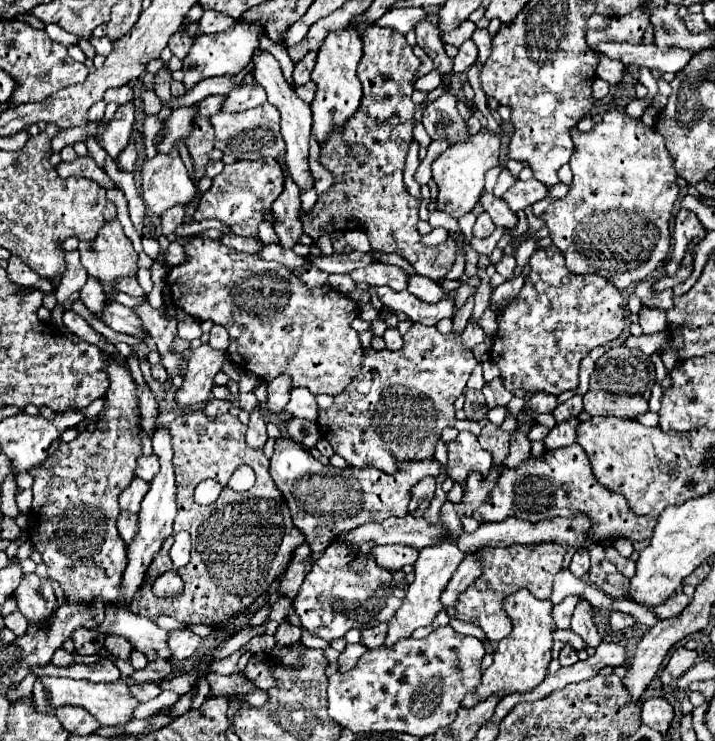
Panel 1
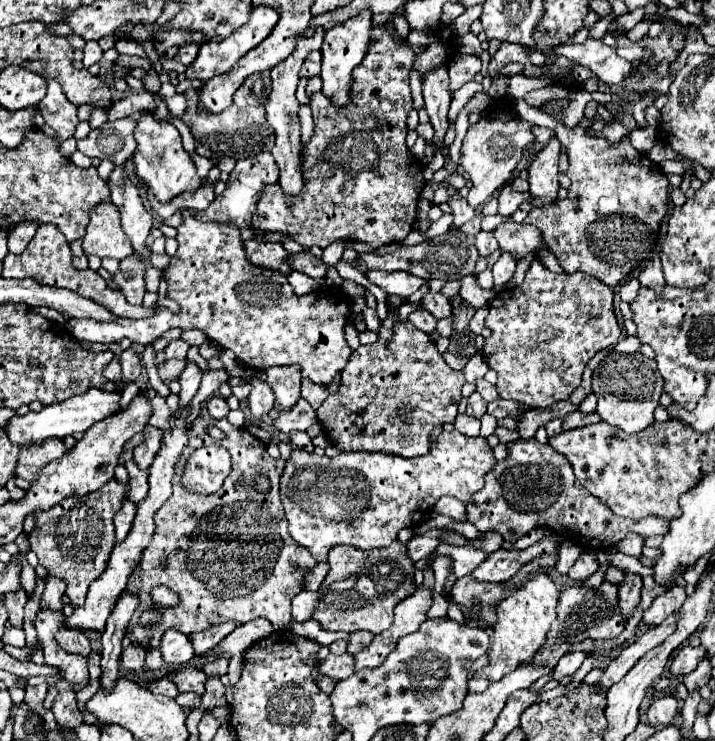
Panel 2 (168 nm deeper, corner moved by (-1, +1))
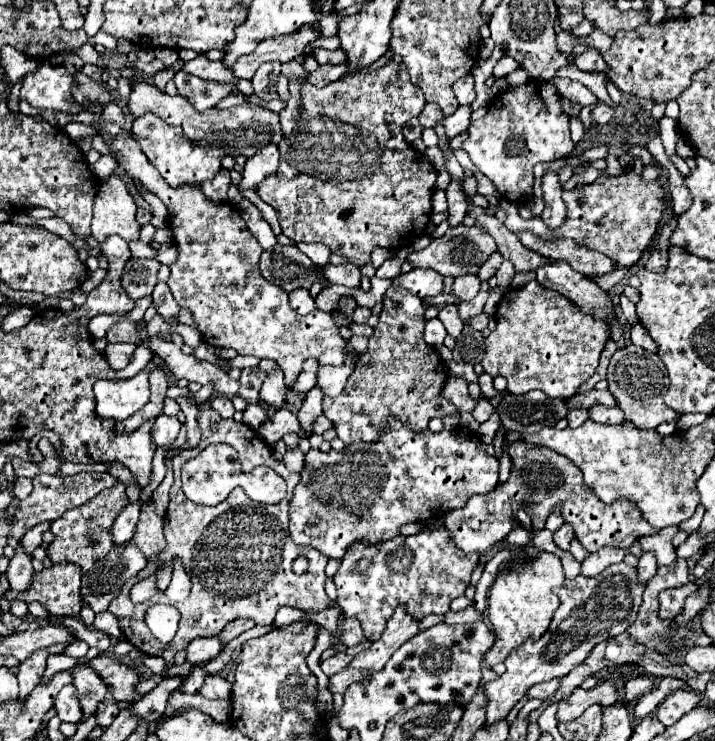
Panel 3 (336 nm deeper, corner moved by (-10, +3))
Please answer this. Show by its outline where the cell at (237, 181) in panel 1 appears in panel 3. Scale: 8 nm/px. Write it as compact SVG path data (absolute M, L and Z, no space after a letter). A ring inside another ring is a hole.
M269 144L245 162L243 180L239 182L239 190L241 192L255 190L267 176L277 172L277 166L279 166L279 150L275 144Z

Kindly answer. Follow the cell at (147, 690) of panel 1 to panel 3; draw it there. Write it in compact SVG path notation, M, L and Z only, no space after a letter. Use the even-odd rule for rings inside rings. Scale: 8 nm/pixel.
M195 668L193 670L193 674L185 680L185 684L179 688L183 694L197 694L199 692L199 688L201 688L201 684L203 684L203 678L205 678L207 674L203 672L203 668Z

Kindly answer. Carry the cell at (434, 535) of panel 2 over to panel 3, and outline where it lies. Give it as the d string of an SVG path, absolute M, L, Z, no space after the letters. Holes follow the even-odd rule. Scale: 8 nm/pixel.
M513 442L509 444L509 454L513 468L507 482L499 484L487 494L471 496L471 500L463 508L451 510L445 516L445 528L449 530L451 542L463 552L483 554L495 542L503 540L511 530L519 526L519 520L515 520L515 512L519 512L519 508L527 508L533 530L543 530L545 520L549 518L553 508L561 506L563 520L573 526L575 538L589 552L599 550L601 546L629 548L635 538L657 534L657 528L651 528L651 524L643 520L641 512L631 502L621 500L617 504L603 504L593 494L593 490L583 484L583 474L579 472L579 468L555 450L527 442Z

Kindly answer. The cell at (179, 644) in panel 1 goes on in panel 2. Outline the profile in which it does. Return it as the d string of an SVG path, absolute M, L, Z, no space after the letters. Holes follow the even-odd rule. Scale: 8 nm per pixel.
M226 622L226 624L218 624L218 626L210 626L202 632L196 632L196 634L190 634L190 640L194 644L194 650L196 654L204 654L208 652L210 648L214 648L224 636L228 636L232 630L236 628L234 622Z

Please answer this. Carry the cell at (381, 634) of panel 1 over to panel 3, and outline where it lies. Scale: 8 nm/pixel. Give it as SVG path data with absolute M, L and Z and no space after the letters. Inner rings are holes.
M347 618L345 624L343 624L343 642L345 646L355 646L355 644L363 644L367 640L359 620L353 620L353 618Z

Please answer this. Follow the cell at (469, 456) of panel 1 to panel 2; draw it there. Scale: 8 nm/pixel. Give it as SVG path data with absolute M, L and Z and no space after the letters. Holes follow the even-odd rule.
M458 430L442 432L438 442L432 442L426 456L408 460L394 454L370 452L340 452L336 458L328 458L296 448L280 478L280 494L288 520L288 534L294 542L308 548L318 562L326 562L328 552L338 544L348 544L360 550L386 548L398 538L402 528L414 528L424 516L428 516L442 496L454 496L464 504L470 502L472 494L484 488L484 476L494 468L494 464L496 458L484 438L470 438Z

